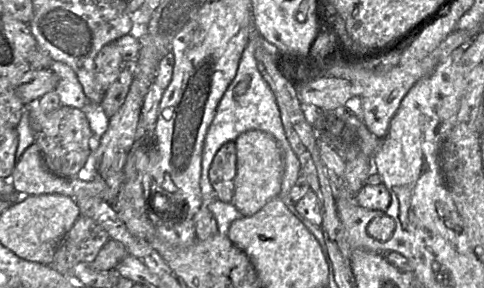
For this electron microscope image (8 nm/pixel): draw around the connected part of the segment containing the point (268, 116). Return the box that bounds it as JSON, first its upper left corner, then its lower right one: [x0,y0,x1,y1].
[200,43,329,262]

